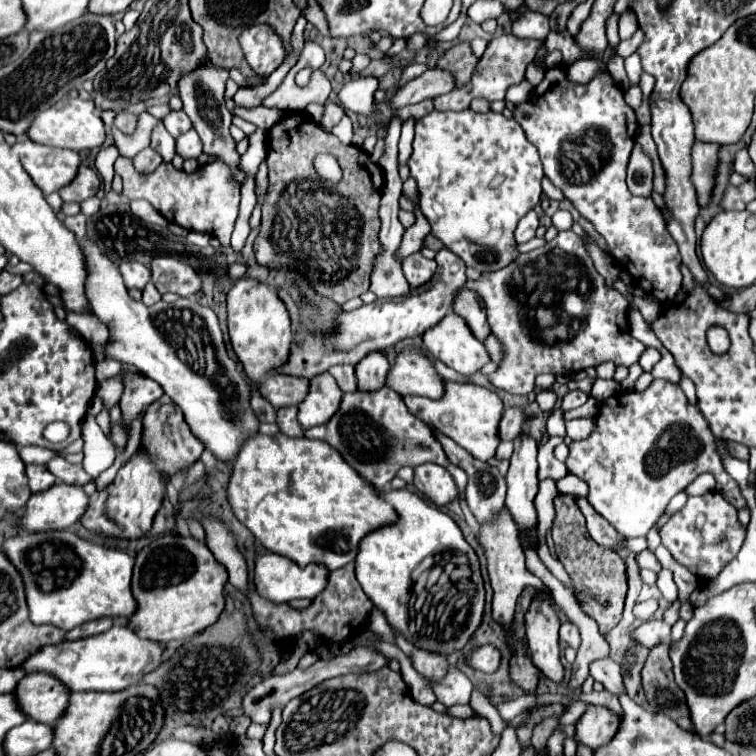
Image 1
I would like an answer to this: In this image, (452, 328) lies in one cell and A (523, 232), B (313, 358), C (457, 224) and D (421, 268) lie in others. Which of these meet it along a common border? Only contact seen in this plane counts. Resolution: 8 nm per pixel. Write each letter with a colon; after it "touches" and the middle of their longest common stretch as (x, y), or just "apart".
A: apart
B: touches (436, 323)
C: apart
D: apart

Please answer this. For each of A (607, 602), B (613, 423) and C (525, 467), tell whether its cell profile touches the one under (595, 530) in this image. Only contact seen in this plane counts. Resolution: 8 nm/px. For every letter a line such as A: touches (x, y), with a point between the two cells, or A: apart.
A: touches (586, 527)
B: touches (605, 518)
C: apart

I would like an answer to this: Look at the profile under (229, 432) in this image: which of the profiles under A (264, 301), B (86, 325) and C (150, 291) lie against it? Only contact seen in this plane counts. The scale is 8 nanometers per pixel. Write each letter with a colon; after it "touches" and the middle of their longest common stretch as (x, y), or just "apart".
A: touches (240, 364)
B: touches (105, 325)
C: touches (151, 304)

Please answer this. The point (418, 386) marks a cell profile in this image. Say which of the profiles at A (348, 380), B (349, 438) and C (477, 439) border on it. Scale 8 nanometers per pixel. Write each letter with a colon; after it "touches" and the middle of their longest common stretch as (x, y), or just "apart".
A: apart
B: touches (395, 391)
C: touches (430, 397)

